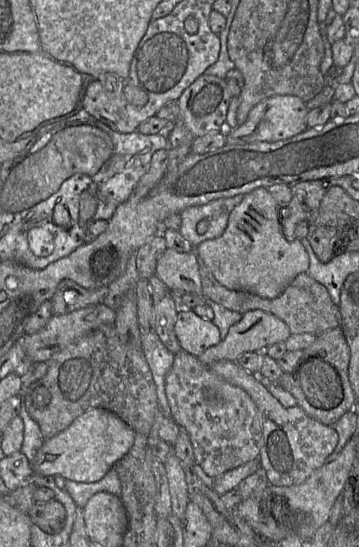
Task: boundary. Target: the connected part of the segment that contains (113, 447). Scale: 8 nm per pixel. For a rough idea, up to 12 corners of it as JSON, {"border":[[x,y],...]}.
{"border":[[87,410],[44,440],[35,475],[92,483],[131,449],[136,431]]}

